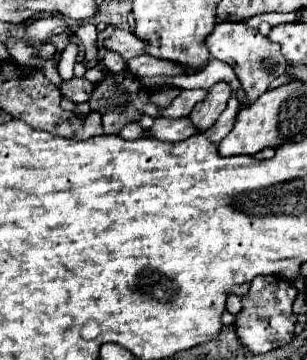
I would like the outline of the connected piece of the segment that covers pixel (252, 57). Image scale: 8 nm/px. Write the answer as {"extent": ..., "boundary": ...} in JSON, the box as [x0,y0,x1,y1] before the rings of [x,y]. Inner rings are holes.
{"extent":[207,21,287,101],"boundary":[[[229,21],[219,23],[215,27],[215,31],[207,37],[207,49],[215,59],[233,67],[237,79],[241,81],[243,89],[247,91],[249,101],[255,101],[259,95],[263,95],[267,91],[269,83],[275,77],[283,75],[285,67],[287,67],[287,61],[281,55],[281,47],[277,43],[269,41],[267,37],[263,37],[257,29],[247,27],[243,23],[229,23]]]}

